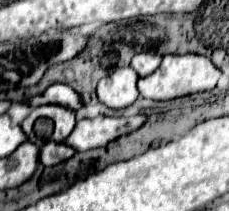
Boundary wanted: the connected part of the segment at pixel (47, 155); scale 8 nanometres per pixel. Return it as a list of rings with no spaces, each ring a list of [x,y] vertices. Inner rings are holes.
[[[49,141],[49,143],[41,145],[41,149],[39,149],[39,163],[51,167],[51,165],[57,165],[57,163],[73,157],[73,153],[75,153],[75,149],[71,149],[69,145]]]

